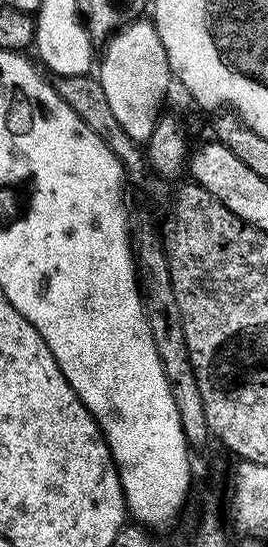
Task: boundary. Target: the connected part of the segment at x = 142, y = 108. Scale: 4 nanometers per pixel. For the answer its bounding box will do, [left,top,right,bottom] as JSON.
[99,19,171,142]

